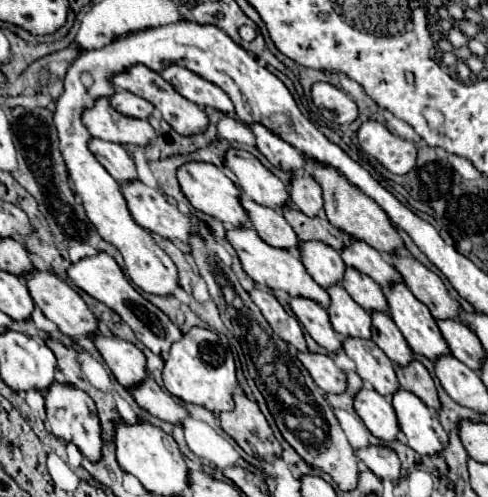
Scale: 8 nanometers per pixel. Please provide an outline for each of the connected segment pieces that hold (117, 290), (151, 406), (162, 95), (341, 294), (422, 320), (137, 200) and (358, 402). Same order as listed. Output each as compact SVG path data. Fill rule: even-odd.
M97 253L93 257L85 257L77 263L73 263L69 269L67 269L67 275L73 279L73 283L77 287L81 287L85 293L89 293L91 297L95 297L97 301L105 303L107 307L111 307L137 335L137 339L147 347L151 349L153 353L161 355L161 353L167 353L171 349L173 343L177 343L183 333L169 321L169 317L157 309L153 303L149 303L147 299L143 299L135 287L131 285L131 281L125 277L125 273L121 271L121 267L117 265L117 261L107 255L107 253Z
M145 377L141 383L131 387L133 399L145 407L151 415L169 421L169 423L179 423L183 417L187 417L187 411L173 401L173 397L155 383L153 377Z
M133 65L121 73L115 73L111 77L111 83L115 89L125 89L125 91L131 91L147 101L151 101L161 113L163 113L163 119L177 131L177 133L183 133L183 135L193 135L193 133L199 133L207 127L207 115L205 111L201 111L195 103L191 103L189 99L185 99L183 95L179 95L171 83L163 81L163 77L159 73L155 73L153 69L145 67L145 65Z
M331 285L327 293L331 297L327 313L329 313L333 329L341 335L369 339L371 315L361 305L357 305L341 285Z
M397 281L383 289L383 293L389 305L389 315L407 339L413 353L425 355L431 361L439 355L449 355L447 343L429 309L413 297L405 283Z
M137 179L123 181L121 193L133 219L147 231L155 231L167 239L179 239L181 243L187 243L191 231L199 231L197 225L193 225L175 205L167 203L159 191L143 185Z
M361 387L355 395L355 411L367 429L385 441L397 439L399 425L395 421L395 411L391 409L391 401L377 393L371 387Z

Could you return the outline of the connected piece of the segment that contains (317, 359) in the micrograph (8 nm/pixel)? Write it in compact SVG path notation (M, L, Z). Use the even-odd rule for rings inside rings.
M297 353L297 359L303 363L303 367L309 371L313 381L325 391L325 393L343 393L345 391L345 373L333 363L329 355L321 353Z

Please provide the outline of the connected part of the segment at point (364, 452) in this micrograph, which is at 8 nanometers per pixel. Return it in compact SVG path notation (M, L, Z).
M369 445L369 447L363 447L363 449L357 449L357 457L377 477L391 479L391 481L399 479L401 461L399 461L399 457L397 457L397 453L393 449L381 447L381 445Z

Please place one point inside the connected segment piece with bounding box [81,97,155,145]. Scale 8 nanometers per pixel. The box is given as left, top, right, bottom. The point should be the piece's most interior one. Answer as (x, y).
(102, 121)

